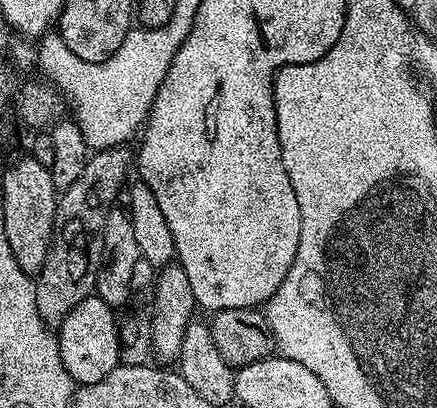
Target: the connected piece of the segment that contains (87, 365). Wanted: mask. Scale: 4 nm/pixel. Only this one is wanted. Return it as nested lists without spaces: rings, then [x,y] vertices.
[[[98,295],[81,299],[69,315],[59,324],[57,330],[61,363],[65,363],[65,371],[74,379],[76,386],[82,387],[101,383],[109,371],[121,364],[119,360],[119,322],[117,313],[110,305],[106,305]]]

